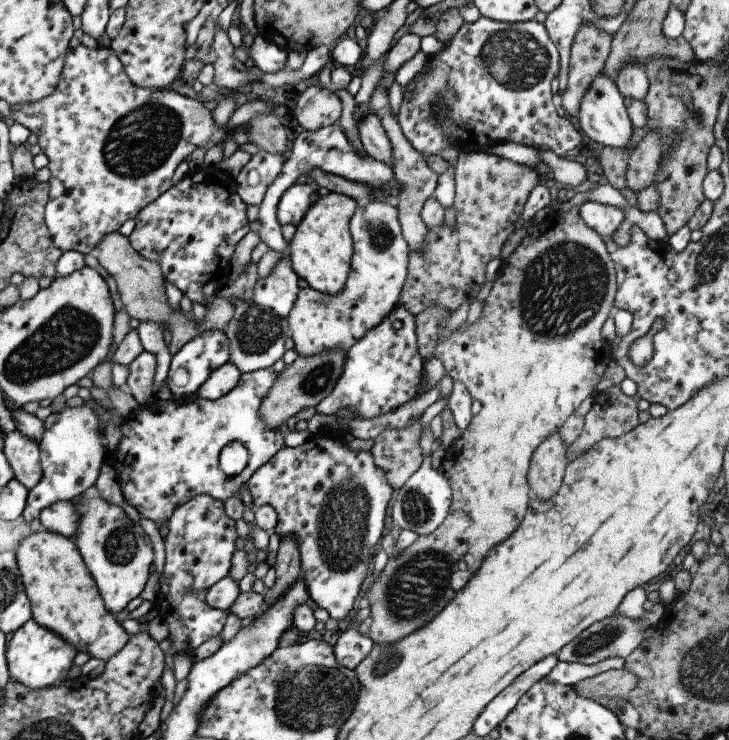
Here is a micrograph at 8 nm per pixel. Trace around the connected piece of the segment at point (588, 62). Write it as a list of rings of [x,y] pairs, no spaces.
[[[581,24],[568,54],[568,77],[561,97],[561,108],[571,116],[578,116],[577,108],[585,88],[600,74],[607,60],[612,38],[591,24]]]

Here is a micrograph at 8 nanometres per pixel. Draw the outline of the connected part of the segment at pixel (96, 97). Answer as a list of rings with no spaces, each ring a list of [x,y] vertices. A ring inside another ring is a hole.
[[[72,37],[69,42],[69,50],[65,54],[63,60],[63,68],[61,70],[61,76],[53,92],[49,93],[49,96],[41,98],[41,100],[35,102],[29,102],[25,104],[15,104],[15,106],[9,106],[9,120],[13,120],[15,123],[21,124],[33,132],[37,137],[37,144],[40,146],[40,152],[48,158],[47,168],[50,172],[50,178],[48,180],[48,199],[44,206],[44,223],[48,228],[53,244],[62,251],[75,250],[81,252],[81,254],[93,254],[97,243],[110,232],[118,232],[119,226],[125,222],[125,220],[131,220],[135,218],[135,215],[147,204],[153,202],[160,194],[166,191],[171,184],[171,176],[173,176],[173,170],[177,168],[177,164],[185,160],[185,158],[195,148],[211,148],[211,146],[222,146],[223,140],[227,138],[233,138],[233,144],[236,147],[241,146],[249,142],[249,136],[247,136],[247,128],[245,125],[237,126],[233,132],[229,132],[225,126],[217,126],[214,124],[211,116],[210,107],[200,103],[197,99],[185,97],[175,93],[168,88],[161,88],[161,90],[153,90],[153,88],[141,88],[141,86],[135,86],[131,84],[123,66],[117,55],[113,50],[108,47],[95,46],[94,48],[87,48],[83,46],[79,39]]]

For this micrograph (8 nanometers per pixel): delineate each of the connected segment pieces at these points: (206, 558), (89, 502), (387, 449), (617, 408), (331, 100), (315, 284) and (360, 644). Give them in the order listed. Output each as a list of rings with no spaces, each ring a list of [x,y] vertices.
[[[205,494],[190,498],[175,507],[167,519],[169,532],[164,540],[165,560],[163,574],[158,579],[159,589],[156,608],[167,624],[172,656],[188,654],[208,638],[216,637],[228,613],[209,608],[205,604],[205,592],[228,575],[230,560],[235,549],[235,521],[223,512],[221,500]]]
[[[82,494],[72,500],[79,514],[73,544],[80,552],[83,564],[109,614],[117,614],[127,606],[129,600],[139,596],[149,577],[149,566],[153,562],[153,550],[149,538],[141,527],[131,521],[121,507],[109,504],[99,496],[85,498]]]
[[[419,421],[413,422],[409,428],[385,430],[374,438],[370,449],[373,464],[381,468],[392,489],[401,488],[421,464],[420,428]]]
[[[611,386],[605,390],[594,392],[592,394],[593,402],[589,411],[585,414],[581,434],[573,444],[567,445],[565,456],[567,461],[573,460],[575,456],[581,456],[581,452],[586,452],[598,443],[601,439],[617,438],[626,432],[633,430],[637,426],[637,404],[633,397],[626,396],[619,386]]]
[[[311,84],[302,87],[292,114],[305,131],[331,126],[341,114],[341,101],[330,87]]]
[[[331,192],[318,195],[297,224],[288,242],[290,266],[299,278],[307,282],[309,288],[329,296],[341,292],[349,274],[353,252],[349,220],[357,207],[357,203],[348,196]]]
[[[362,605],[353,624],[339,634],[335,645],[332,646],[337,662],[349,670],[353,670],[369,654],[369,650],[373,646],[371,638],[359,634],[359,624],[369,614],[369,605]]]

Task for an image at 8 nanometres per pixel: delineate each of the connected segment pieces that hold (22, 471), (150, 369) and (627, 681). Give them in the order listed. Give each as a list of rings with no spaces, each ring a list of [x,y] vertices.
[[[17,430],[4,435],[3,454],[11,467],[13,478],[26,489],[32,489],[41,478],[39,447]]]
[[[143,350],[127,366],[127,378],[124,389],[133,396],[139,406],[153,399],[150,387],[153,382],[154,372],[155,356]]]
[[[625,668],[609,669],[587,677],[585,680],[573,685],[577,696],[599,700],[601,696],[626,699],[629,692],[637,686],[637,676]]]

